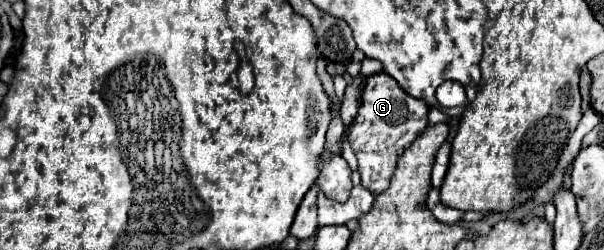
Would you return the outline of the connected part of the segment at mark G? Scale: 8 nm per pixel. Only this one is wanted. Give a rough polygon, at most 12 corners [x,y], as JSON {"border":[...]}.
{"border":[[367,77],[349,145],[377,195],[425,131],[427,103]]}

